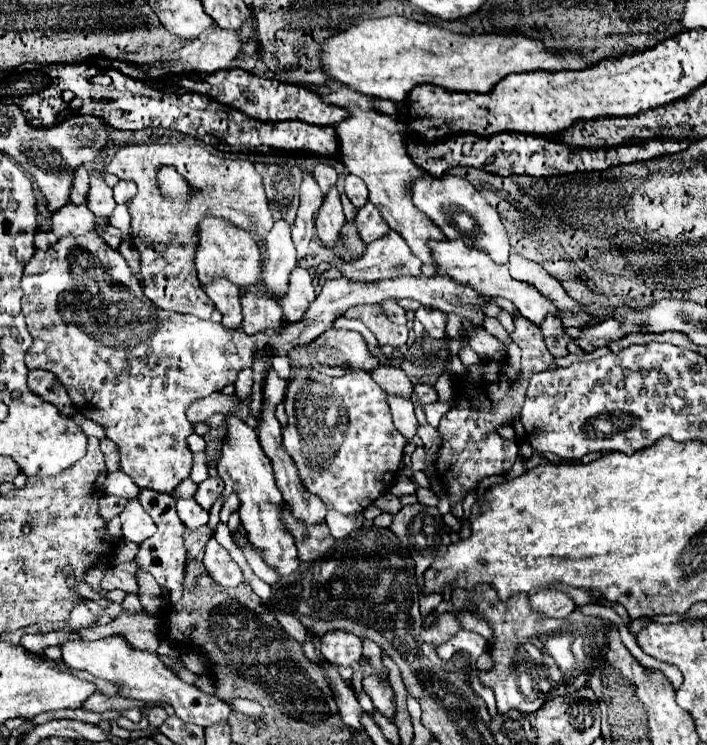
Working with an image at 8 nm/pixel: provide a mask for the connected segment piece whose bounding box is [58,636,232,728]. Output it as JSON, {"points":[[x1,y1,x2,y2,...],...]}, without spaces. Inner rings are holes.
{"points":[[108,636,102,640,94,640,94,642,66,640,66,642,58,644,58,648,62,650,62,658,70,668,86,670,96,678,104,678,108,682,120,684,122,686,120,694,124,698,134,698,134,700,142,700,142,702,160,702,162,700,162,702,170,704,184,722,192,722,192,724,198,724,204,728,214,726,216,722,228,722,228,718,230,718,230,712,232,712,230,704,198,690,192,684,186,684,172,670,162,666,162,662,158,660,156,654,130,648,130,644,122,636]]}

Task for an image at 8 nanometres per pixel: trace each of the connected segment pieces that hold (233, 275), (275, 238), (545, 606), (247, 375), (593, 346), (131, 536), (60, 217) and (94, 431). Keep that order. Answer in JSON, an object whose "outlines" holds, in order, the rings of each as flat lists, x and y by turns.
{"outlines":[[[204,216,196,228,196,258,194,258,198,278,206,284,212,276,226,276,238,286,260,282,260,250,252,238,252,234,244,228,232,226,224,218]],[[276,220,266,236,268,262,264,270,264,280,268,288,280,298,286,292,290,270,296,266,296,248,292,246,292,224,286,220]],[[554,588,534,592,530,596,530,606,536,610,536,614,544,614,548,618,566,618,576,608,572,598]],[[244,368,238,374,238,380,234,382,236,386,236,396,240,400,246,400,252,394,252,368]],[[604,320,594,328,586,328,582,330,582,334,576,338,576,344,580,348,584,348,586,352,594,352,602,346,608,346,610,342,616,342,620,338,624,338,626,334,620,332,620,322,616,320]],[[137,498,129,500,128,506,121,512,119,518,124,538,136,544,150,538,156,532,156,524,142,508]],[[64,204,60,210,52,212,52,232,62,238,68,234,86,234,94,230,94,214,86,204]],[[77,412,73,416,73,420,76,422,76,424,78,424,78,426,80,426,80,428,82,428,83,432,87,436,92,435,99,439,106,437,105,429,101,425,97,424,96,422,85,418,82,412]]]}

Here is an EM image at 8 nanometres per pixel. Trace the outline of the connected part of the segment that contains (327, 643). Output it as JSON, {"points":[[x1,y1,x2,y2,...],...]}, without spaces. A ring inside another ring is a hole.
{"points":[[342,630,328,632,322,636,322,656,334,666,358,668,362,658,362,640]]}

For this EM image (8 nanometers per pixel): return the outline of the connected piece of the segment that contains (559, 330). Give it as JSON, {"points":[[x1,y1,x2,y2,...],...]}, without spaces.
{"points":[[548,314,548,318,544,318,544,322,540,324,540,330,542,330,542,336,554,336,554,338,558,338,558,336,562,336,564,332,566,332,566,328,564,328,564,324,560,322,560,318,556,318,554,314]]}

